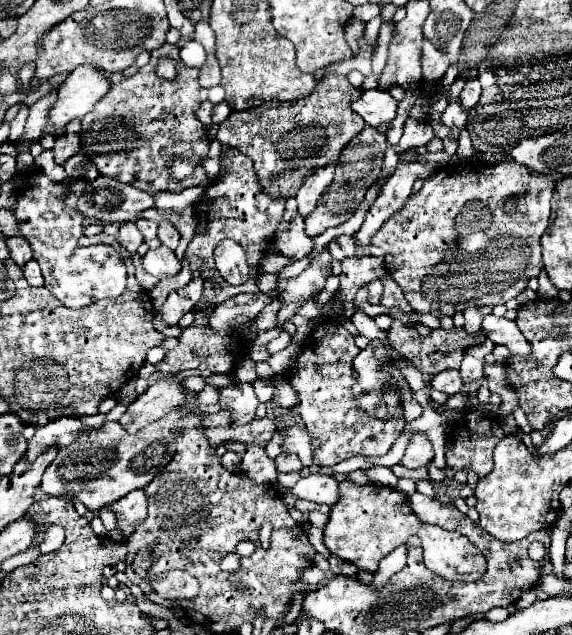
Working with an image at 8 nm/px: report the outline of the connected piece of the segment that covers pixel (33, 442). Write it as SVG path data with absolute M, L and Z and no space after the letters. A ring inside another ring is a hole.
M65 416L38 427L34 436L28 440L25 454L28 462L34 462L38 455L54 445L58 449L68 447L77 439L82 427L80 418Z

